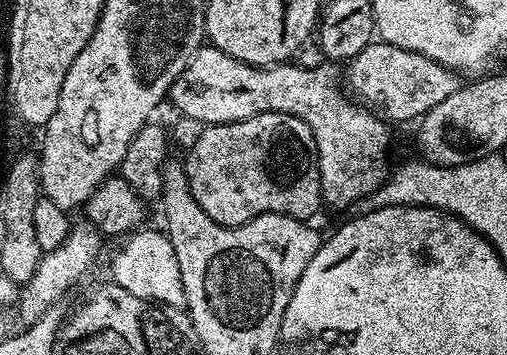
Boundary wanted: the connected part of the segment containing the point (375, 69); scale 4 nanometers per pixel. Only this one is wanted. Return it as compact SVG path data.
M378 39L352 57L345 69L345 85L349 93L351 88L350 96L388 123L421 119L433 111L437 103L456 93L460 84L460 74L455 70L447 69L425 55L417 55L417 51L405 51Z

